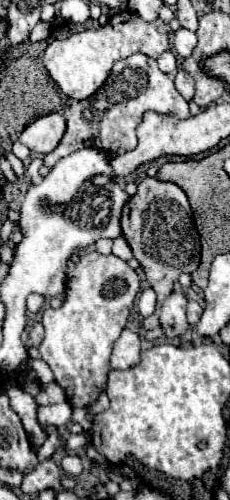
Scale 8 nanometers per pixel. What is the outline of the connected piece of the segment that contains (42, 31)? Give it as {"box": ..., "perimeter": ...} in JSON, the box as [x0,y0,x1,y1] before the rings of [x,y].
{"box":[29,22,51,42],"perimeter":[[[39,22],[39,24],[33,28],[33,32],[31,32],[29,40],[31,40],[31,42],[47,40],[47,38],[49,38],[49,34],[51,34],[51,24],[49,24],[49,22]]]}

